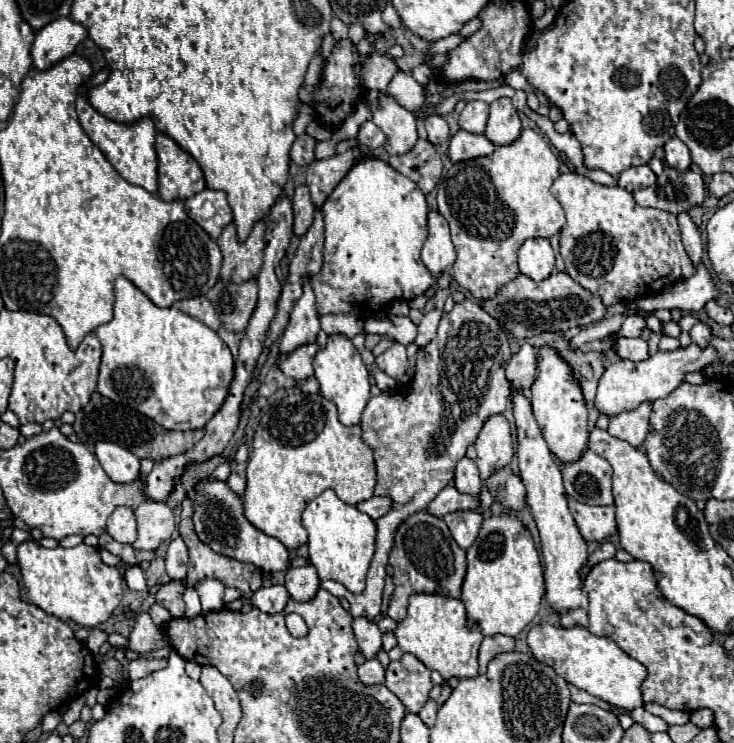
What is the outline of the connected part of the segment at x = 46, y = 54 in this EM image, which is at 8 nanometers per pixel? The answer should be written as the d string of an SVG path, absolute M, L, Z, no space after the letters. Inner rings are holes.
M57 18L43 26L33 42L31 56L37 70L47 70L59 60L71 56L81 40L87 38L87 28L71 18Z

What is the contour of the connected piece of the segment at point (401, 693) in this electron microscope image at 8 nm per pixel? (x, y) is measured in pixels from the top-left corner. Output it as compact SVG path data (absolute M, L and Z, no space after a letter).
M403 654L401 660L393 660L387 666L385 686L403 702L407 712L417 714L433 688L431 670L417 656Z

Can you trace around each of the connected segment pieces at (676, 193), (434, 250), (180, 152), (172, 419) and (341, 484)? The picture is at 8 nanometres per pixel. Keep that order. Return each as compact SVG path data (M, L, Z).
M671 166L663 168L657 182L635 192L635 202L639 206L659 208L671 214L689 212L693 206L701 206L705 200L703 176L695 170L675 170Z
M429 212L429 238L421 250L421 260L437 280L455 262L455 248L449 236L449 224L439 212Z
M157 134L159 158L159 198L165 202L187 200L205 190L205 178L199 164L167 134Z
M119 276L115 280L115 306L113 320L101 324L95 334L103 346L103 358L99 368L97 392L111 398L117 404L127 404L137 412L149 416L167 430L195 430L203 428L207 420L223 404L229 382L233 378L233 356L227 344L197 318L181 312L175 306L155 306L131 280Z
M287 394L269 404L263 410L247 460L245 518L293 550L307 542L301 514L323 490L335 490L347 504L369 500L375 488L375 460L361 434L361 426L343 426L339 422L335 404L323 394Z

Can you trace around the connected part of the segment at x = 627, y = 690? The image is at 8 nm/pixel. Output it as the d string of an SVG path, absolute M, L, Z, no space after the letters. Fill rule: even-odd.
M537 624L527 634L527 644L539 662L555 668L569 684L609 702L611 706L621 706L633 710L643 706L641 682L647 670L641 662L625 654L611 638L593 636L587 628L563 628L551 624Z

